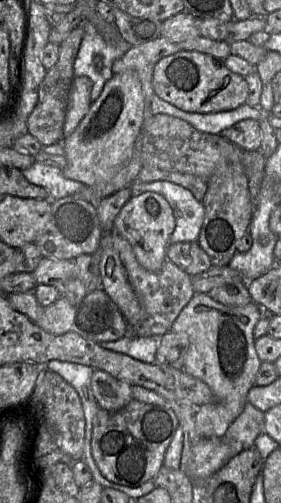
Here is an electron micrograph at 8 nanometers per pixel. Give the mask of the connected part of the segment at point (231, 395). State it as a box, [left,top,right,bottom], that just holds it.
[170,293,262,437]

